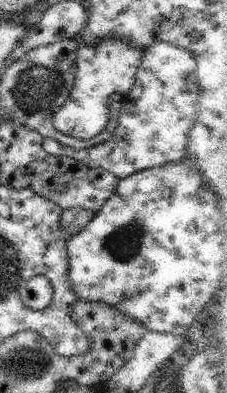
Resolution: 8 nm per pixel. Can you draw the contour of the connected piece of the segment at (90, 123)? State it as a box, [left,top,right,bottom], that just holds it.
[53,32,144,141]

